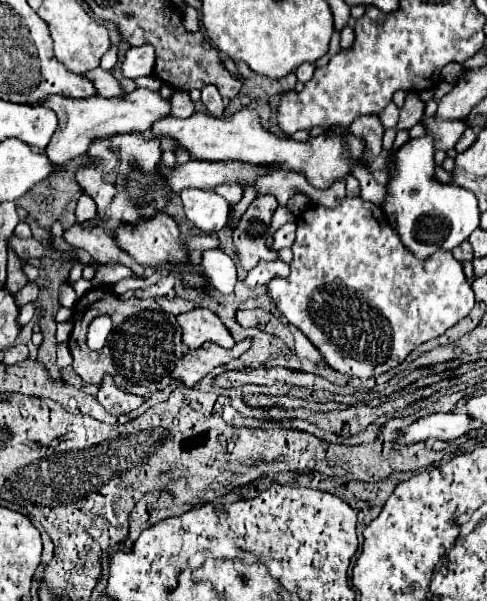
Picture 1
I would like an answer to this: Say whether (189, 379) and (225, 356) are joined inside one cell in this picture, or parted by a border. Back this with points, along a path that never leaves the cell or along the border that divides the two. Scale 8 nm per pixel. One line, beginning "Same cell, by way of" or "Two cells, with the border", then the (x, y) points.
Same cell, by way of (200, 367)

